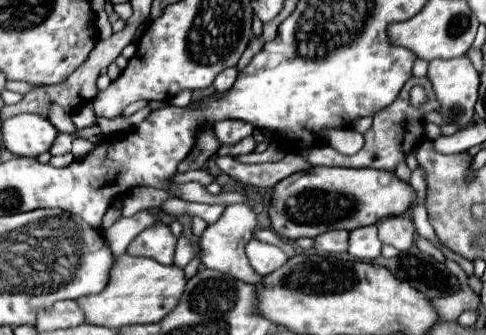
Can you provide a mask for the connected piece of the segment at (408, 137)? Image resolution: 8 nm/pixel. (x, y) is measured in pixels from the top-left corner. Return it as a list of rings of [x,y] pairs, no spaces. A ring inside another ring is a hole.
[[[412,77],[406,81],[406,85],[402,87],[400,95],[394,99],[394,103],[390,103],[388,107],[384,107],[382,111],[378,111],[374,115],[374,125],[366,131],[366,145],[356,153],[356,155],[340,155],[338,151],[334,151],[330,145],[318,145],[314,149],[308,151],[300,151],[302,157],[306,157],[312,165],[326,165],[326,167],[374,167],[374,169],[384,169],[384,171],[394,171],[398,161],[404,161],[410,151],[416,147],[416,143],[422,141],[422,115],[428,111],[438,111],[438,103],[432,91],[432,85],[428,83],[426,77]],[[412,87],[424,87],[428,101],[420,107],[414,107],[410,103],[410,89]]]

